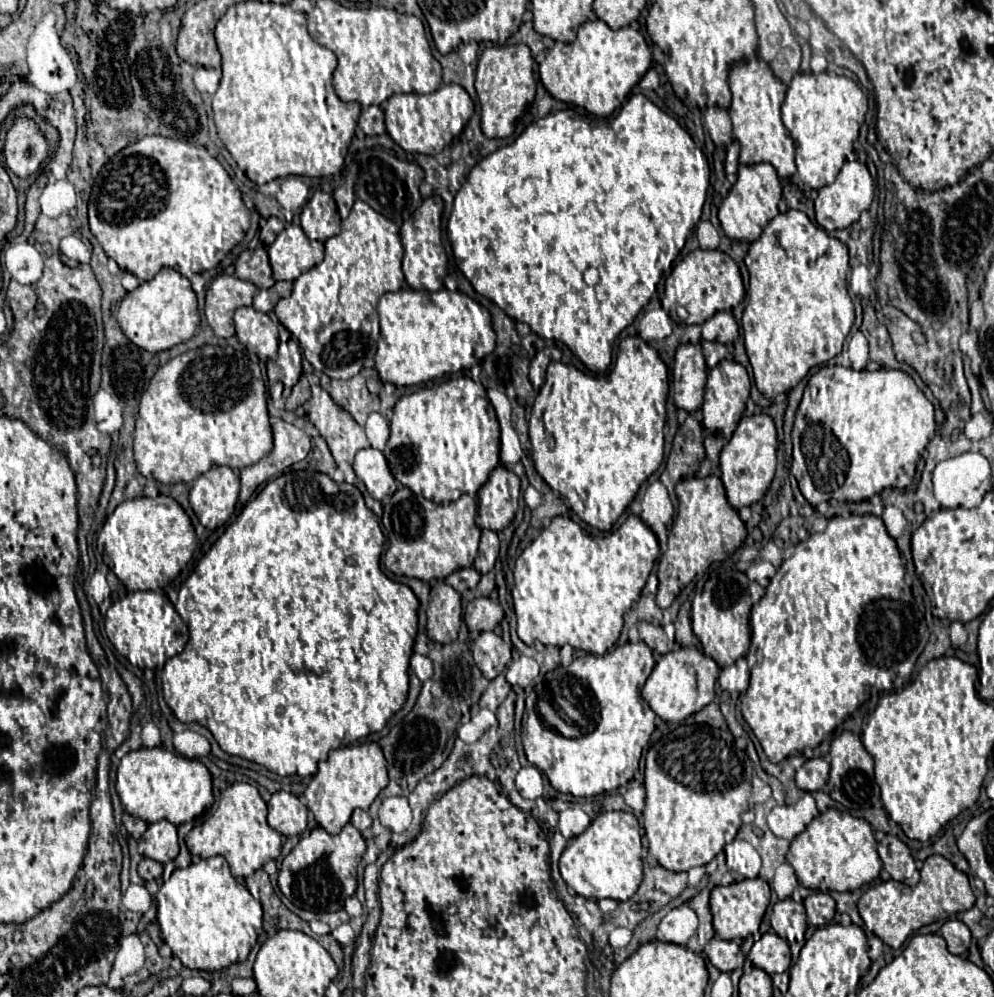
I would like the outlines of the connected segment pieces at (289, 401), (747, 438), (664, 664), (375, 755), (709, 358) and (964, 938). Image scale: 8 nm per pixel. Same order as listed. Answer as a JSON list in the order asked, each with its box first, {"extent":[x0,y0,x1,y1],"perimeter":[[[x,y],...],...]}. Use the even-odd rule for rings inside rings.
[{"extent":[285,375,311,409],"perimeter":[[[302,375],[300,377],[300,380],[294,387],[292,388],[292,392],[285,399],[285,408],[286,409],[296,409],[298,405],[303,405],[310,399],[311,397],[311,390],[310,390],[310,385],[309,382],[306,381],[306,377]]]},{"extent":[720,415,776,509],"perimeter":[[[768,415],[744,417],[738,423],[732,439],[720,453],[720,479],[724,483],[728,503],[734,509],[758,503],[774,479],[774,469],[776,469],[776,427],[772,417]]]},{"extent":[642,647,720,721],"perimeter":[[[680,647],[660,657],[648,681],[642,687],[642,697],[650,705],[650,709],[662,721],[684,721],[686,717],[698,713],[702,707],[712,703],[716,691],[716,677],[720,667],[714,659],[702,655],[696,647]]]},{"extent":[304,743,388,835],"perimeter":[[[378,743],[350,745],[342,751],[332,751],[326,761],[318,763],[318,771],[304,791],[306,807],[314,813],[314,819],[330,835],[336,835],[348,821],[354,809],[368,809],[376,795],[388,785],[386,759]]]},{"extent":[702,341,728,369],"perimeter":[[[702,341],[702,349],[704,349],[704,359],[708,369],[714,369],[714,365],[718,365],[724,357],[728,357],[728,349],[722,343]]]},{"extent":[942,921,970,955],"perimeter":[[[946,921],[942,925],[942,937],[946,939],[948,951],[952,955],[964,955],[970,947],[970,931],[962,921]]]}]

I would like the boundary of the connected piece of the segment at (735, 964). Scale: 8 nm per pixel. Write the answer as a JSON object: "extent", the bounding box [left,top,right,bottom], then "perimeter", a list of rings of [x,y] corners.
{"extent":[704,937,744,973],"perimeter":[[[714,937],[706,943],[704,953],[714,967],[718,967],[720,971],[726,971],[726,973],[740,969],[744,965],[744,955],[734,941],[724,941],[720,937]]]}

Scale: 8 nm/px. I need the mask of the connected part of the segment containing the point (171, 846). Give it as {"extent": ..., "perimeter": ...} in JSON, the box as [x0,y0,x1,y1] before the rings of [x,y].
{"extent":[138,821,178,863],"perimeter":[[[170,821],[150,823],[142,835],[138,851],[158,863],[170,863],[178,855],[178,835]]]}

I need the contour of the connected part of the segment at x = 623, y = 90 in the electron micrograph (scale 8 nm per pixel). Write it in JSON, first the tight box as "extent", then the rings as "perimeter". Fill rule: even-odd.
{"extent":[538,19,652,117],"perimeter":[[[596,19],[580,27],[576,41],[556,41],[554,47],[546,51],[546,59],[540,63],[538,73],[544,89],[554,99],[582,107],[596,117],[608,117],[622,107],[630,89],[642,79],[650,65],[652,51],[636,29],[622,27],[612,31],[602,19]]]}

